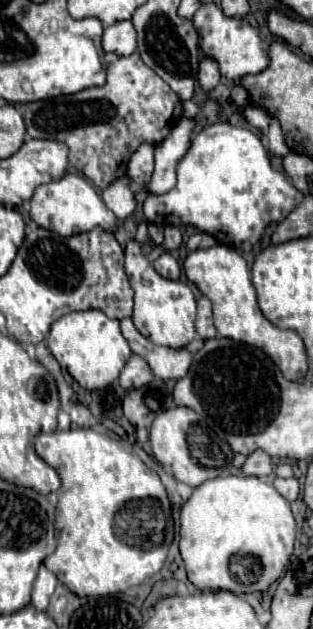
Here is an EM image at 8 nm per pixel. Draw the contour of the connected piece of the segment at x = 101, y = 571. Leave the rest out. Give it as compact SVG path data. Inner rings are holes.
M93 429L39 433L35 451L45 463L55 467L63 487L59 489L55 521L59 525L57 549L45 559L49 571L43 565L37 569L39 575L31 593L31 603L39 611L47 609L57 579L79 597L103 597L141 585L147 577L161 571L169 541L173 541L173 517L165 515L167 493L155 471L135 453L125 451L117 441Z

